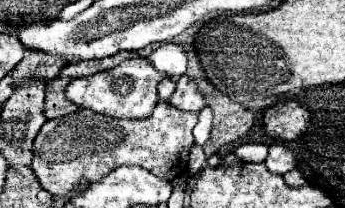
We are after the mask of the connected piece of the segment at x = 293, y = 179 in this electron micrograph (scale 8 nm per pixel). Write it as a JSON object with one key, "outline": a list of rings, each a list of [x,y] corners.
{"outline":[[[296,168],[284,175],[285,183],[290,187],[301,187],[307,183],[306,178]]]}

